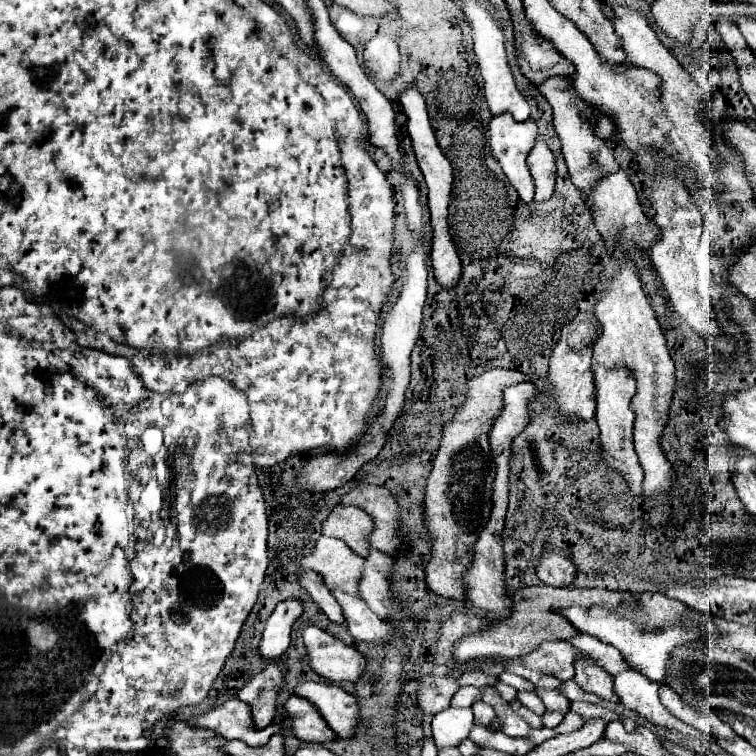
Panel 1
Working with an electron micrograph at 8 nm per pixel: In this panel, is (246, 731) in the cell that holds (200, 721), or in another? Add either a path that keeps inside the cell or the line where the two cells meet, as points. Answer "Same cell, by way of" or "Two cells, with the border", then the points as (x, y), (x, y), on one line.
Same cell, by way of (229, 716)

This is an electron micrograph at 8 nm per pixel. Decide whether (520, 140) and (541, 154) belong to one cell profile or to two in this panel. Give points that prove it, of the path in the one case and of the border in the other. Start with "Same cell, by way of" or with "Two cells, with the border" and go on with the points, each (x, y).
Two cells, with the border (534, 201), (535, 182), (533, 176), (530, 174), (530, 169), (527, 165), (527, 157), (530, 155), (532, 148), (534, 148), (535, 143), (539, 138)

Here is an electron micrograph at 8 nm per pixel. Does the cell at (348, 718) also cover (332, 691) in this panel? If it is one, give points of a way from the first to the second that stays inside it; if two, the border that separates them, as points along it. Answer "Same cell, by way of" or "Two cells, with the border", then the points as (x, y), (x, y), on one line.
Same cell, by way of (344, 712)

